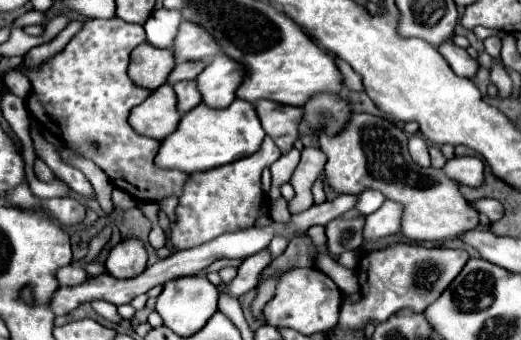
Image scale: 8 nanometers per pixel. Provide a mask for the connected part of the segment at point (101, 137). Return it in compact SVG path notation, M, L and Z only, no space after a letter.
M117 16L87 20L69 44L41 70L29 72L23 64L19 68L31 80L27 108L43 130L57 134L77 154L91 158L111 178L113 186L137 200L157 202L171 194L179 196L189 176L185 172L155 168L153 158L159 142L135 134L127 124L131 108L141 104L149 92L135 86L127 76L129 52L141 42L145 42L145 32L139 24L123 22Z

